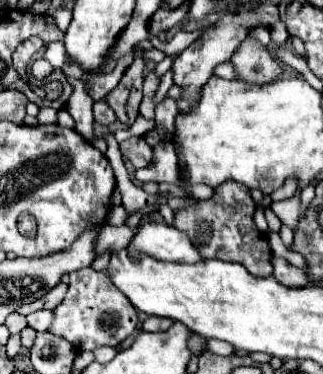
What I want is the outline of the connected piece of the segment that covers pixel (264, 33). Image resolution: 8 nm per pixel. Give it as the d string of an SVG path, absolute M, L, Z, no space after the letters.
M254 26L254 28L248 30L248 36L260 40L264 46L270 44L270 28L268 26Z

